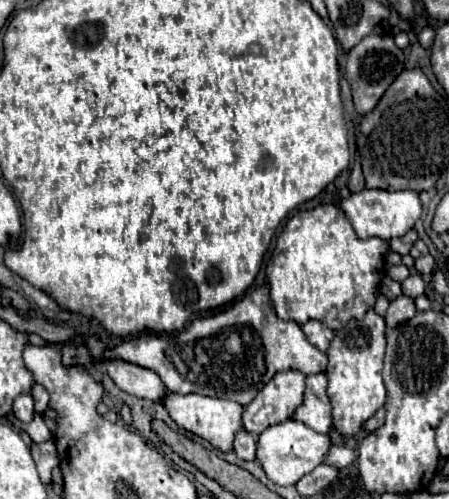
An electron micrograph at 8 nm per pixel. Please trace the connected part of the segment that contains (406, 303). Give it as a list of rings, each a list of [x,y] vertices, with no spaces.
[[[400,294],[398,298],[390,300],[390,308],[386,312],[386,326],[388,328],[396,328],[398,324],[410,320],[416,314],[416,306],[414,306],[414,298]]]

